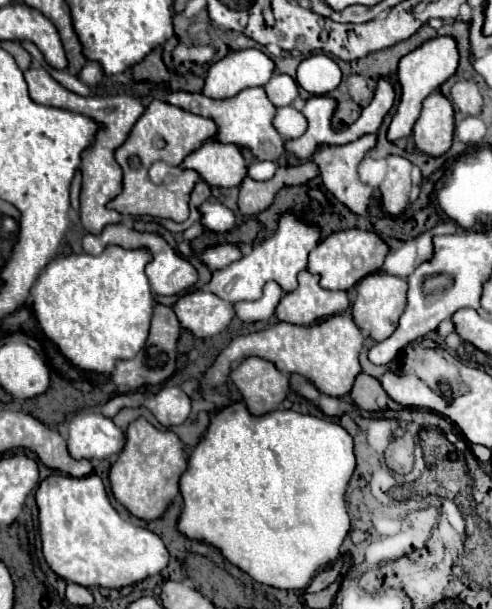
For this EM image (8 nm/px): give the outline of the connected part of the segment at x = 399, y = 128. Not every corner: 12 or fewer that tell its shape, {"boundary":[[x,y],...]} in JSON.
{"boundary":[[436,37],[398,65],[402,99],[388,139],[408,137],[422,101],[460,61],[456,39]]}

